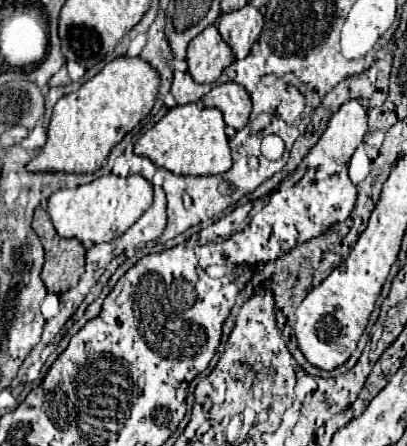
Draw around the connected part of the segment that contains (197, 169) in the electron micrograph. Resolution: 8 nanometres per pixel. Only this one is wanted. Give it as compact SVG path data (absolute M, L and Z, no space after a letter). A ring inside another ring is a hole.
M202 104L174 106L134 144L134 152L138 156L150 158L158 168L166 168L176 176L224 174L232 168L232 156L224 128L226 124L222 120L222 112L216 108L206 108Z

